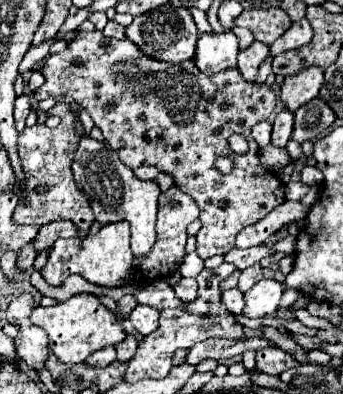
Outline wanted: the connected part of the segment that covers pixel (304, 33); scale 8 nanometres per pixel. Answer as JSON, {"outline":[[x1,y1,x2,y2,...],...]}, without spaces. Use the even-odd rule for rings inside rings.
{"outline":[[303,18,299,22,293,22,287,34,283,34,279,40,275,40,275,44,271,44,271,54,277,56,285,50,305,46,307,42,311,42,311,24,307,18]]}

